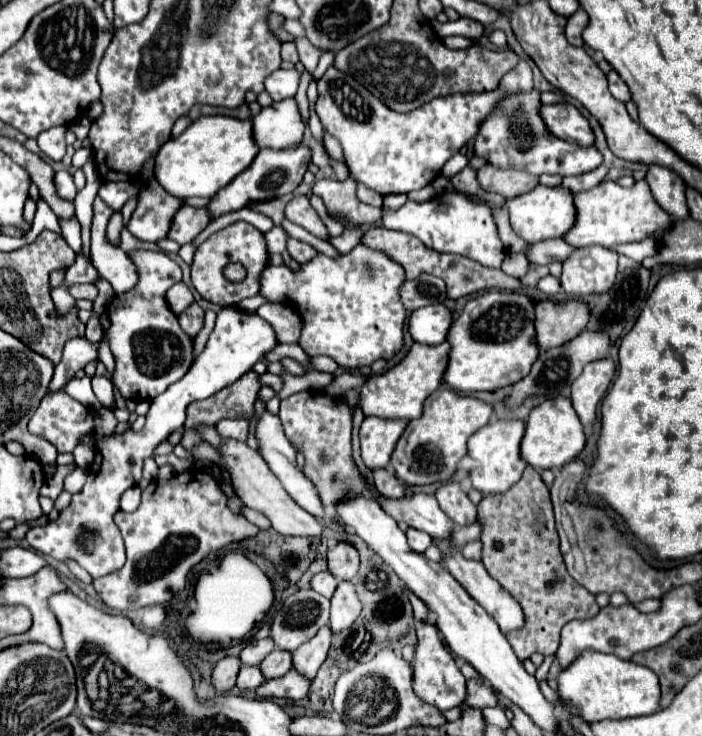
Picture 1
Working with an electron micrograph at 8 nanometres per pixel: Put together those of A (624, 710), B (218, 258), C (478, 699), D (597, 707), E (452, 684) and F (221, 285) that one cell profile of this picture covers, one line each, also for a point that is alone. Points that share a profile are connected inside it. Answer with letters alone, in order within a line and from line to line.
A D
B F
C
E

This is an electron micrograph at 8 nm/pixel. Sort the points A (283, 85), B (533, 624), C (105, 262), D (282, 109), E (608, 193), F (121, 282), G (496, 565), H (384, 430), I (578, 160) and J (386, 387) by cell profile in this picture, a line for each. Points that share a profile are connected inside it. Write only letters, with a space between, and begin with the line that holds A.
A
B G
C F
D
E
H
I
J

